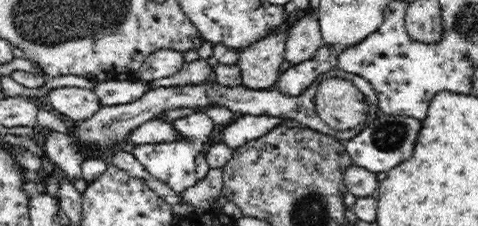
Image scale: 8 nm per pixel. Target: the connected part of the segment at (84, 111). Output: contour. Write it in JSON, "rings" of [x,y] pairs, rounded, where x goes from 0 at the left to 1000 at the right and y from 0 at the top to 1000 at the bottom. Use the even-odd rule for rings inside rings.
{"rings":[[[126,381],[100,412],[105,465],[132,513],[157,540],[192,518],[213,451],[195,394],[163,381]]]}

